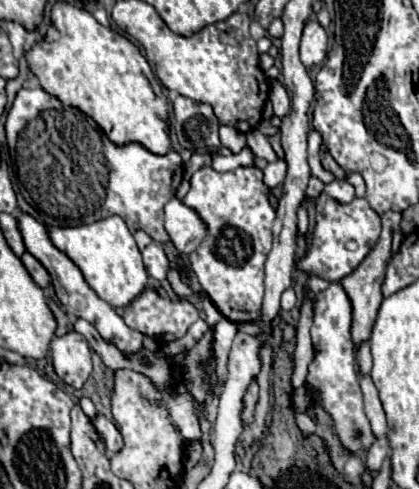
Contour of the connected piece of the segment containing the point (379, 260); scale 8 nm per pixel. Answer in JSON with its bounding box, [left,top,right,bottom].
[340,212,402,346]

